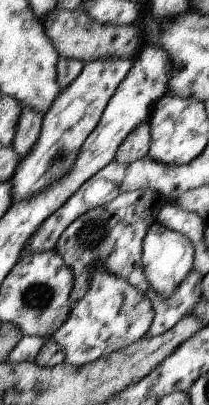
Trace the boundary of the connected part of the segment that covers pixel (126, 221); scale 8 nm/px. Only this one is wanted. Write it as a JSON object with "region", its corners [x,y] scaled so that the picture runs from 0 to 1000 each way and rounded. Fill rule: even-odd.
{"region":[[[703,464],[579,474],[531,501],[416,523],[292,578],[263,620],[349,677],[335,756],[354,758],[411,728],[435,672],[469,657],[593,689],[641,711],[694,709],[699,691],[675,649],[684,593],[718,560],[751,548],[780,506],[770,479]]]}

